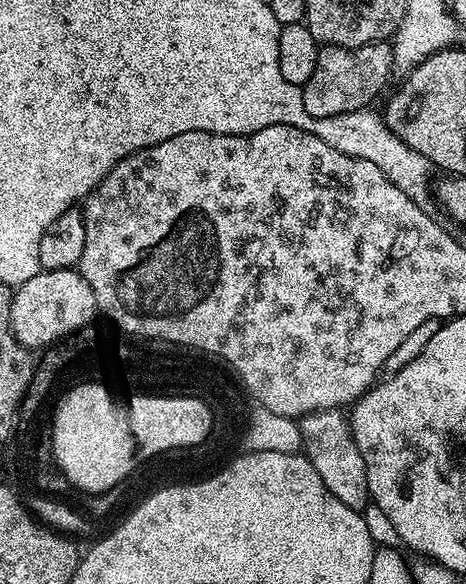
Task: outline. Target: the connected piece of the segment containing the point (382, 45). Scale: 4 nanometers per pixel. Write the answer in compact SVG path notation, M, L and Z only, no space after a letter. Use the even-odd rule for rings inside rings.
M379 40L363 44L357 48L346 46L323 45L318 54L318 62L314 62L314 74L303 84L304 105L314 118L330 118L334 114L350 114L350 110L362 110L369 107L372 99L388 84L388 79L394 73L392 45L388 40Z

